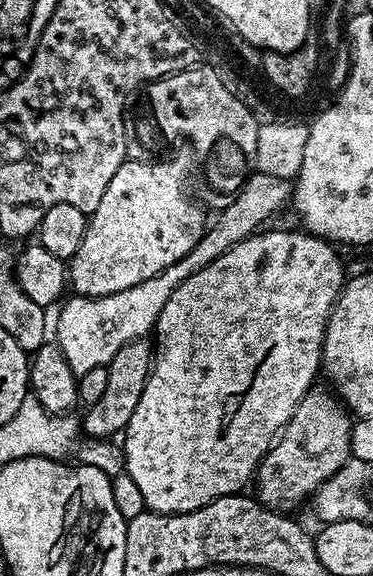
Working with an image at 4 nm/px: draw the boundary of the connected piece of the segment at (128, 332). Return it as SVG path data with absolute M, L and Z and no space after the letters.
M256 171L243 184L243 189L228 199L231 201L224 206L223 213L215 220L215 225L212 228L210 225L204 231L197 246L193 250L189 250L189 254L185 254L180 260L173 262L173 266L165 266L165 270L161 270L161 274L153 274L153 278L145 278L145 282L137 282L137 286L129 286L129 290L117 290L117 294L105 294L104 296L72 295L70 298L64 299L58 309L58 311L60 310L59 317L56 320L54 317L53 320L53 340L63 351L64 358L68 360L75 377L89 374L89 370L94 368L106 368L107 363L113 358L113 354L117 354L117 350L121 350L121 346L134 340L144 339L154 329L161 310L165 310L165 302L169 302L169 294L173 294L173 290L177 290L177 286L181 282L185 282L185 278L189 278L189 274L193 274L199 268L209 266L209 262L213 262L221 254L228 252L232 244L241 242L246 236L254 236L256 232L260 231L266 225L263 223L274 212L288 207L292 191L292 181L273 178L272 175Z

